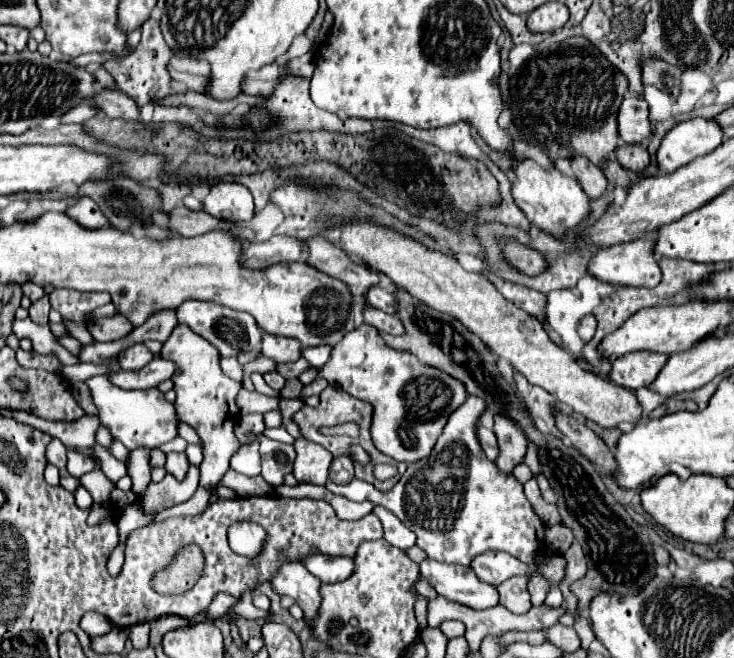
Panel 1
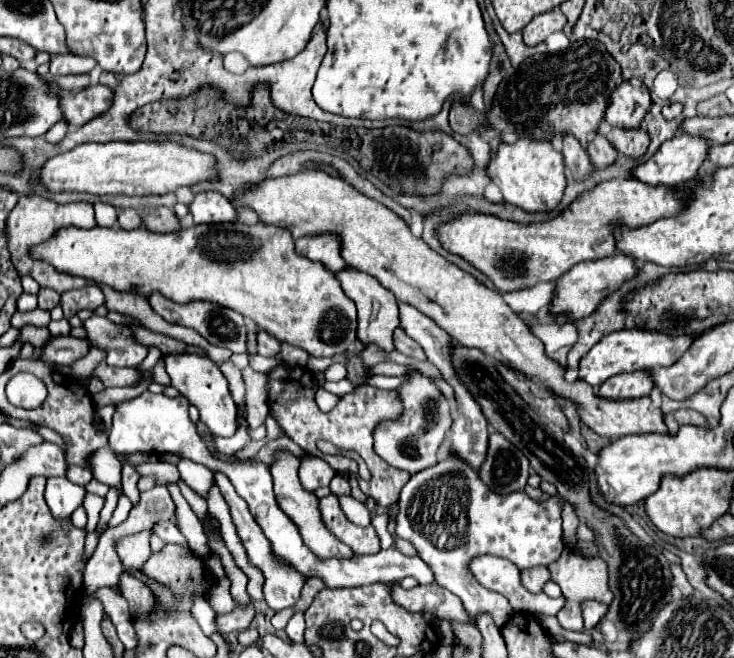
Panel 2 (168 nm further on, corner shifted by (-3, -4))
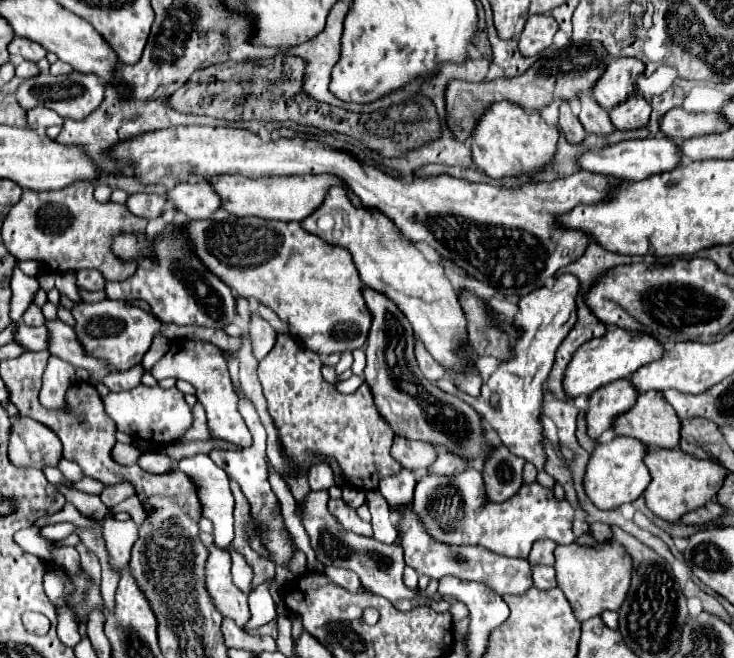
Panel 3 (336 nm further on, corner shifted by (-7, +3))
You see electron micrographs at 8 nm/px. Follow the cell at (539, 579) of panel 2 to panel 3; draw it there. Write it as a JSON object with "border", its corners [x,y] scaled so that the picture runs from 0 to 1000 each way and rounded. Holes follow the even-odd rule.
{"border":[[[747,819],[730,822],[719,850],[722,859],[755,859],[755,834],[757,834],[757,825]]]}

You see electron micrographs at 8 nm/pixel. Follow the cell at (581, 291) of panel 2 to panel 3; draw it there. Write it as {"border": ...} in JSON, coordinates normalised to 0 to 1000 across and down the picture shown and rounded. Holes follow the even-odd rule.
{"border":[[[768,415],[763,421],[757,421],[755,433],[752,436],[736,436],[719,448],[714,448],[706,460],[708,473],[703,476],[700,482],[700,491],[711,500],[711,512],[698,524],[700,530],[700,540],[695,549],[687,549],[681,552],[678,564],[657,585],[657,597],[651,606],[646,603],[638,603],[635,597],[624,593],[616,579],[616,573],[606,568],[606,574],[602,574],[595,579],[595,587],[602,591],[605,596],[629,603],[635,612],[643,617],[654,631],[657,637],[676,652],[681,670],[706,695],[714,695],[717,701],[722,701],[728,710],[738,713],[741,710],[741,682],[738,682],[738,652],[736,652],[736,612],[738,612],[738,585],[741,579],[747,576],[747,567],[752,561],[752,552],[755,552],[755,536],[763,524],[763,518],[771,512],[771,506],[779,500],[779,494],[785,491],[785,448],[790,442],[790,427],[785,418],[779,415]]]}

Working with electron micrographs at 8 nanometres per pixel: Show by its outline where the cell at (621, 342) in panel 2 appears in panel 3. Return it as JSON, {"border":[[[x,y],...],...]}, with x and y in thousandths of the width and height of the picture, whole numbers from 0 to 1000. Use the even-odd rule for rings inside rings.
{"border":[[[831,497],[820,512],[798,518],[779,543],[774,561],[771,561],[771,576],[768,576],[768,594],[774,603],[787,603],[787,600],[804,600],[815,588],[828,585],[837,576],[847,573],[861,573],[866,561],[875,555],[883,555],[883,549],[894,549],[905,536],[905,524],[894,518],[894,512],[883,506],[861,506],[856,500],[845,497]]]}

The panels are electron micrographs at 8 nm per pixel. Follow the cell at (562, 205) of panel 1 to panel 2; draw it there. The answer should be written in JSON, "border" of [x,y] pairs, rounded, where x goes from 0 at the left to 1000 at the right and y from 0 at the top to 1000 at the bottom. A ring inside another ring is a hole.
{"border":[[[706,210],[698,219],[684,216],[670,234],[662,264],[684,289],[684,298],[692,310],[700,310],[717,322],[747,322],[757,316],[771,286],[766,234],[755,228],[747,213]]]}

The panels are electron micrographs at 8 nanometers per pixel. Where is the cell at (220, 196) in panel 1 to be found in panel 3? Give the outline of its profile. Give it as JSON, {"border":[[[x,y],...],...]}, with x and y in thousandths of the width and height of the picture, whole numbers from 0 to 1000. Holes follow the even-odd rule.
{"border":[[[240,278],[229,302],[240,309],[240,318],[256,333],[286,333],[300,318],[300,302],[278,278]]]}

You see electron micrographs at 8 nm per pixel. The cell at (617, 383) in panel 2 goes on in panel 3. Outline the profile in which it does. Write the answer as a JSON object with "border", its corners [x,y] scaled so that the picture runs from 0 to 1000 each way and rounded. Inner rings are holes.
{"border":[[[845,576],[834,579],[834,585],[823,585],[823,591],[812,591],[804,603],[804,622],[798,628],[801,658],[815,667],[820,655],[834,649],[834,637],[850,625],[856,625],[869,606],[866,591],[861,591],[861,579]]]}

